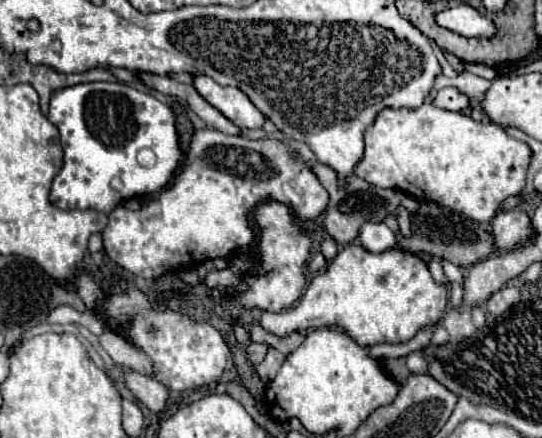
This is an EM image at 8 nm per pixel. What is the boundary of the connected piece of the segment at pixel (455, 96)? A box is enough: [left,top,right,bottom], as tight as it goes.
[432,88,468,112]

